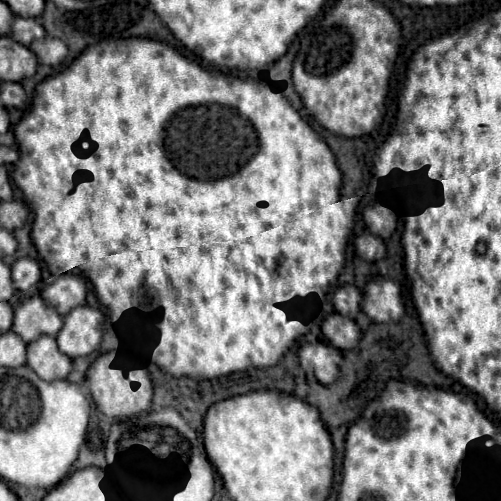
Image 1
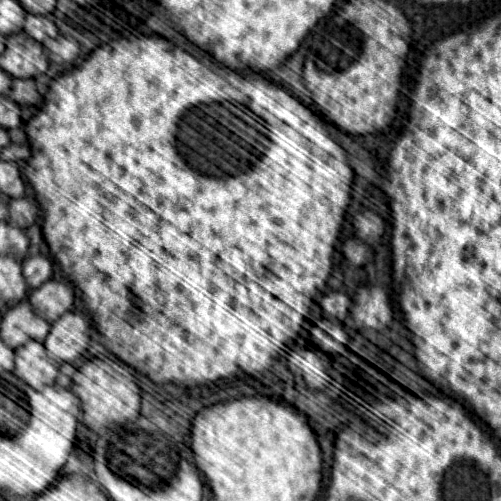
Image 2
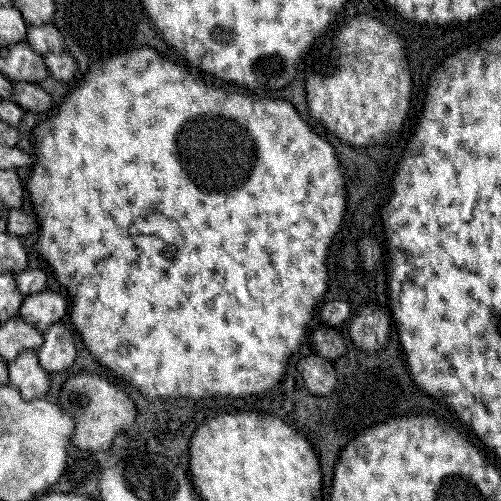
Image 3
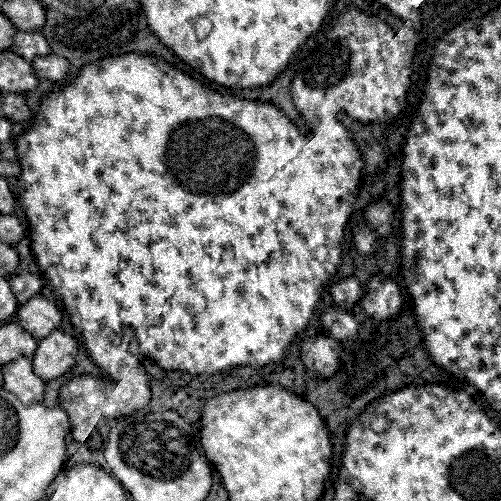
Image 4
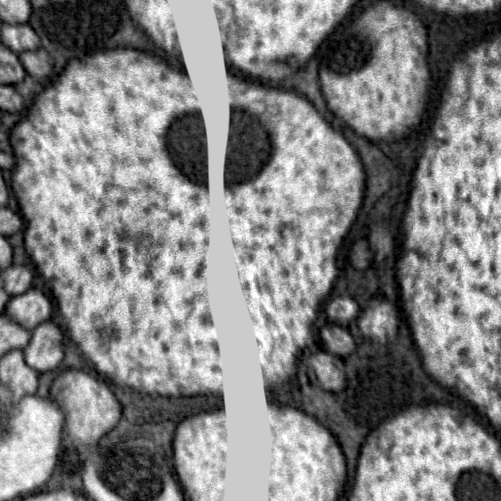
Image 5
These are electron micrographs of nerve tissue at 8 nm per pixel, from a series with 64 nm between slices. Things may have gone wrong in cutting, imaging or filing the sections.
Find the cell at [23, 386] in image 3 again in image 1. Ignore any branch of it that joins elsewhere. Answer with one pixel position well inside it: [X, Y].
[44, 358]

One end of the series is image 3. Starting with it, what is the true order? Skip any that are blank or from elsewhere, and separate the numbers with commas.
3, 5, 4, 2, 1

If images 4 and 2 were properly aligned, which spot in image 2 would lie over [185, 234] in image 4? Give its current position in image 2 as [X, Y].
[195, 219]

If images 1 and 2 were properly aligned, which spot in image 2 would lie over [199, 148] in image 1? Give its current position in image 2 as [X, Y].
[211, 144]

